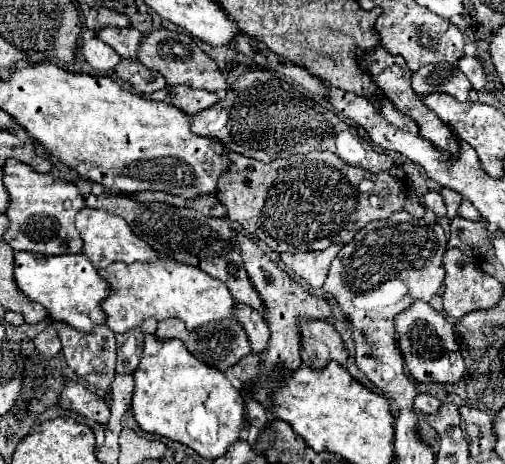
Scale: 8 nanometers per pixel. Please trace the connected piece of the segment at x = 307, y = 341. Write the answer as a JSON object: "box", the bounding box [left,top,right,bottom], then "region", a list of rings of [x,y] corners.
{"box":[300,316,348,368],"region":[[[300,316],[300,342],[302,362],[310,368],[326,368],[332,360],[344,366],[348,360],[344,342],[330,322]]]}

